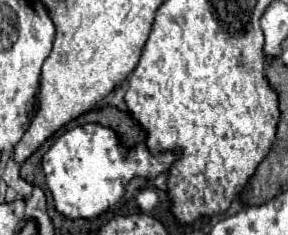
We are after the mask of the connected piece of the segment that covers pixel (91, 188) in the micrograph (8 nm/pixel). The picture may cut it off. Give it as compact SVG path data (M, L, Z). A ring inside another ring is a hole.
M85 124L61 134L43 156L43 170L47 166L47 186L53 194L55 208L65 218L95 218L109 210L123 196L133 176L157 176L167 172L177 154L153 156L141 142L133 150L119 146L113 130L99 124Z

